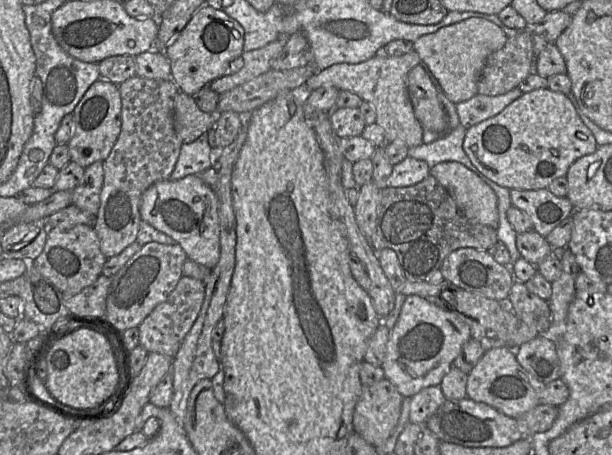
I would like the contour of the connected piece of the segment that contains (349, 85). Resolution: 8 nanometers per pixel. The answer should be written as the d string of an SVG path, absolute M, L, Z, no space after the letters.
M416 51L398 57L372 57L366 61L349 64L338 63L323 70L305 83L305 91L310 93L322 86L333 86L339 91L350 91L373 106L376 123L383 128L387 142L402 140L409 148L424 143L424 128L415 116L407 88L407 76L412 68L421 65Z

